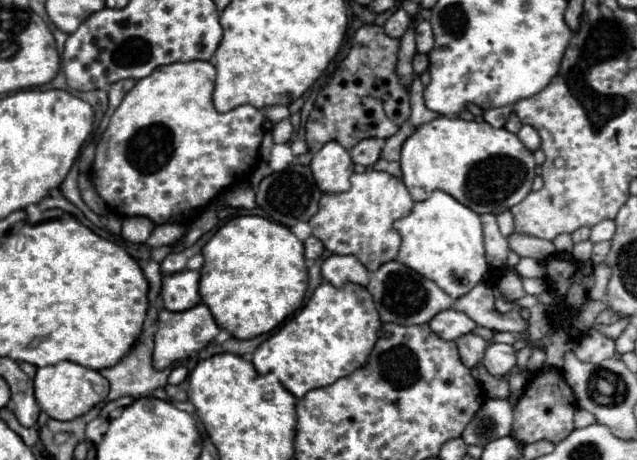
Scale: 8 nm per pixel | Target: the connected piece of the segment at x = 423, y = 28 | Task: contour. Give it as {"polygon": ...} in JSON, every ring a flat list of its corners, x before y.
{"polygon":[[420,19,416,23,416,45,418,45,418,53,428,53,434,47,434,35,432,35,432,27,428,21]]}

